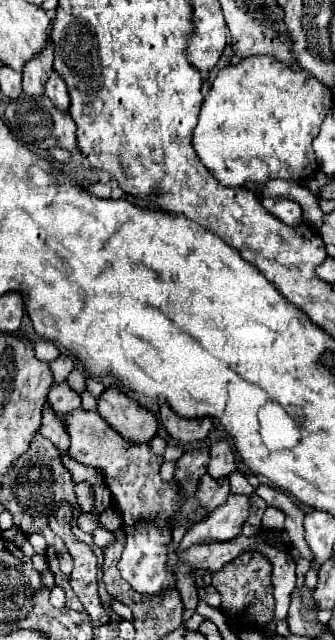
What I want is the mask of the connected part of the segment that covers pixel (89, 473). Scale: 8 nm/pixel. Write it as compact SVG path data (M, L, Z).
M63 454L61 456L61 462L63 462L63 466L67 466L67 470L71 472L71 476L73 476L75 482L83 482L83 480L85 482L93 482L93 478L101 478L101 474L95 468L77 464L69 454Z

